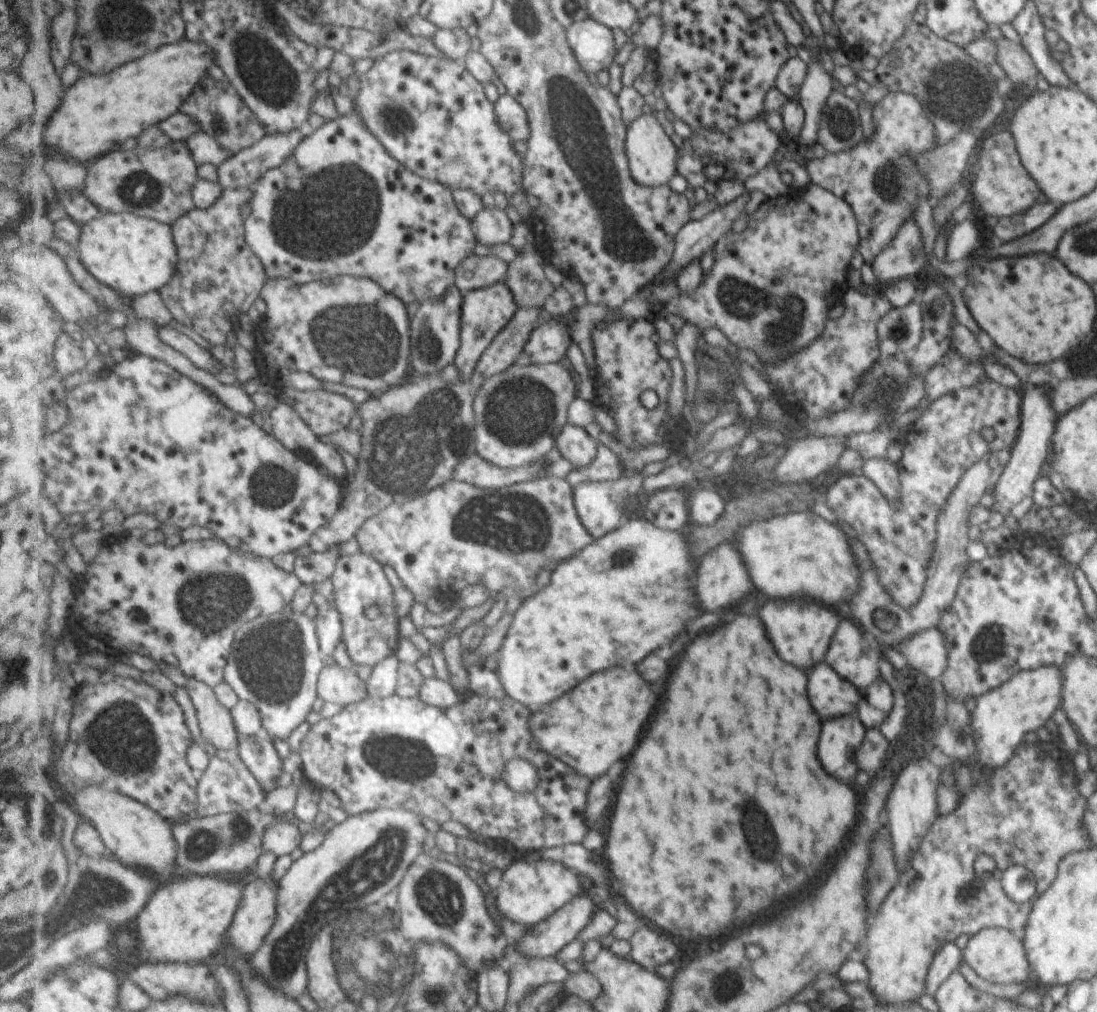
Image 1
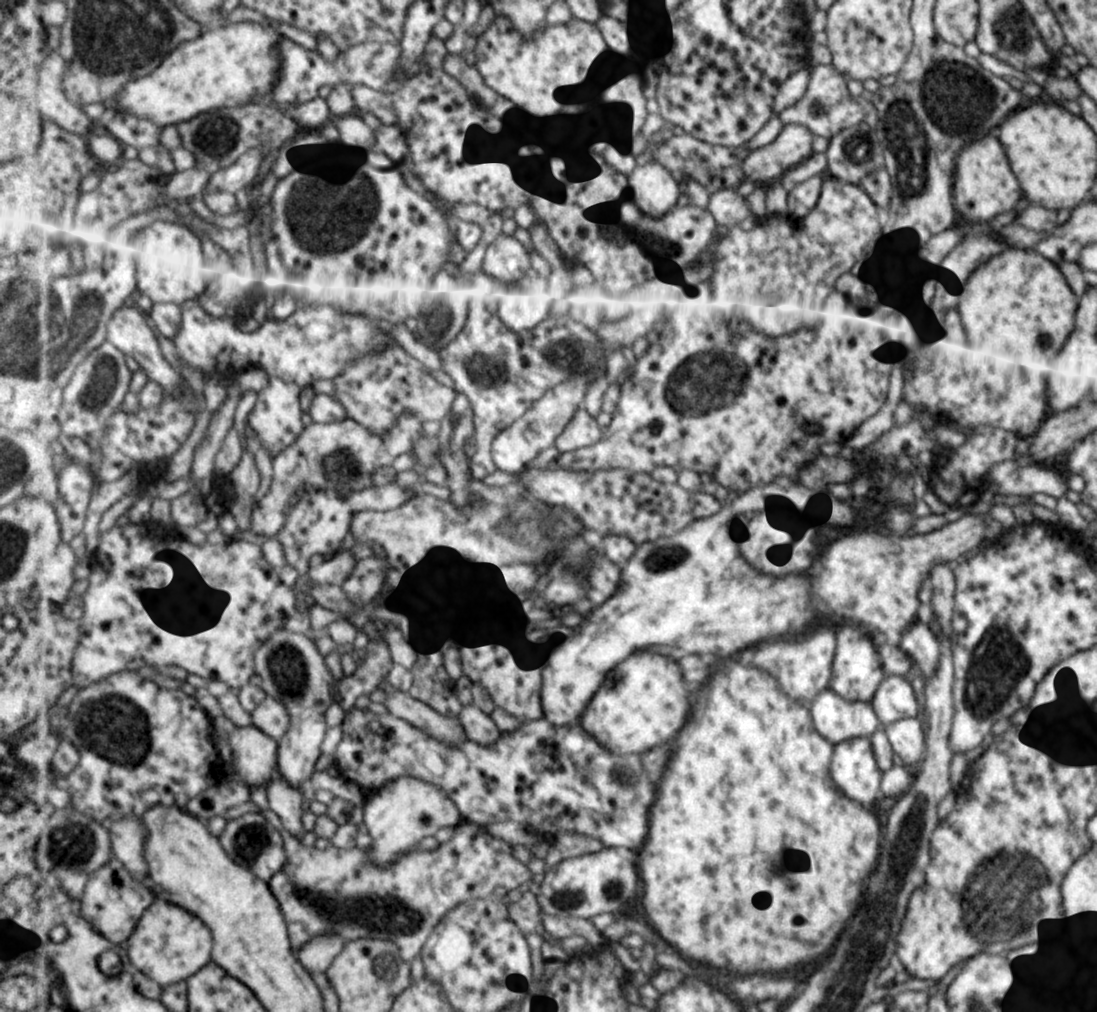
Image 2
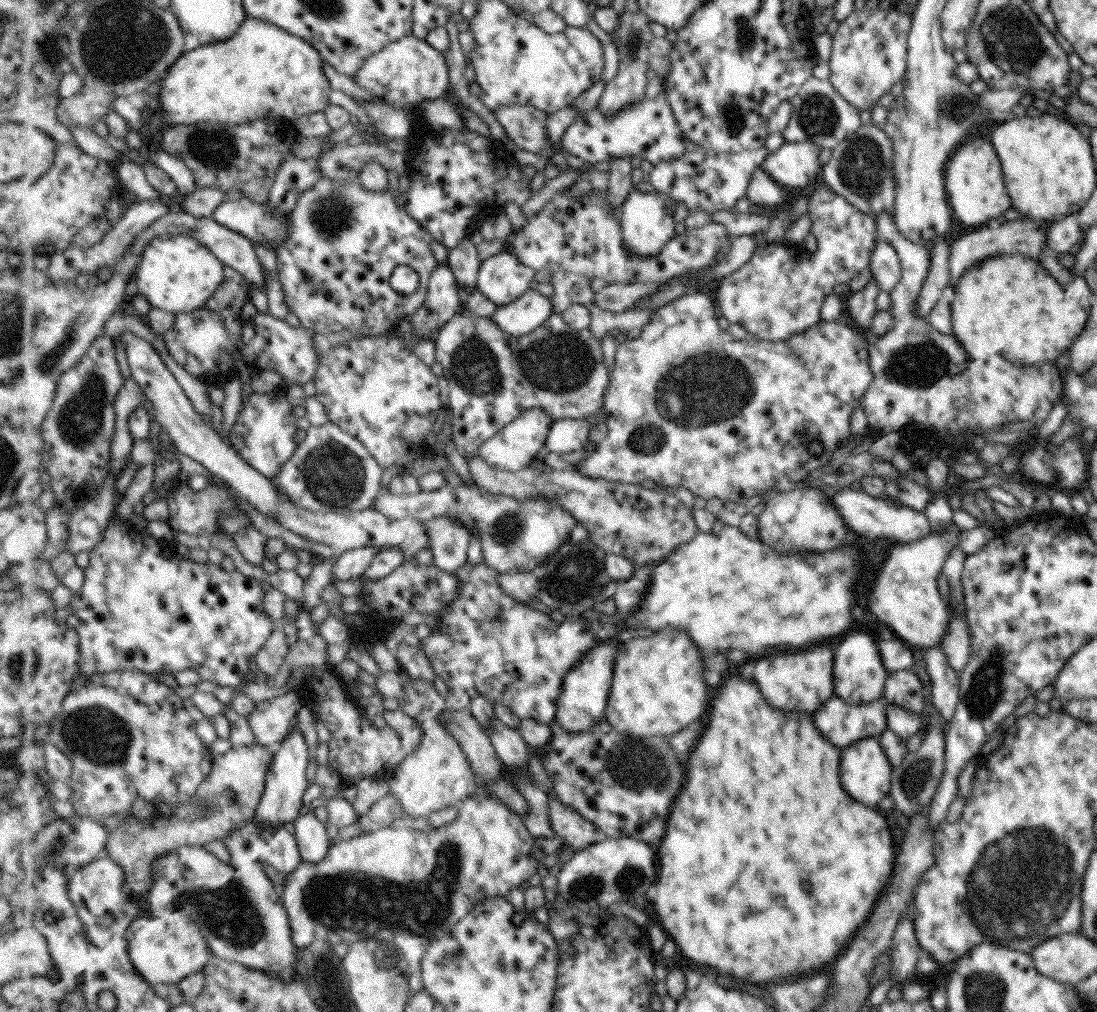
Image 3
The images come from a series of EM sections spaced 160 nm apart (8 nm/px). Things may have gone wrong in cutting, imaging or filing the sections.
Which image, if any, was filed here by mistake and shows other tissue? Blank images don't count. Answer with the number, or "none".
none

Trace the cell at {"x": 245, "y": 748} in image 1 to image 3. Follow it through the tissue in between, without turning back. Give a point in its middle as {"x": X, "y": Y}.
{"x": 315, "y": 842}

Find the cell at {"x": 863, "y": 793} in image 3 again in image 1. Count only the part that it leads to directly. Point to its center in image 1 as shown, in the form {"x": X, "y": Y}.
{"x": 841, "y": 736}

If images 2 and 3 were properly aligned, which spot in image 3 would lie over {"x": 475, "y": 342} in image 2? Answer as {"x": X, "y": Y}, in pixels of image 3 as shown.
{"x": 459, "y": 348}

